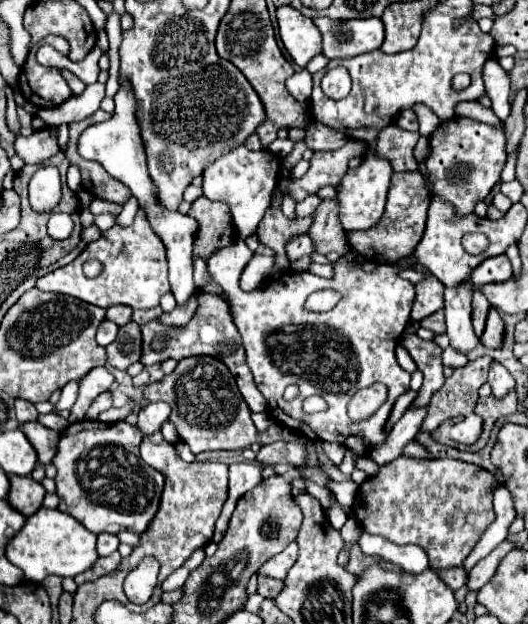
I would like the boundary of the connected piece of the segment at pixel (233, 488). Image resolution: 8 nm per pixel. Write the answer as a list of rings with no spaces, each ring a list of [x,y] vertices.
[[[246,463],[230,465],[230,491],[228,491],[228,499],[224,503],[224,509],[222,509],[222,513],[220,513],[218,521],[216,521],[216,531],[214,531],[212,541],[218,543],[222,539],[224,531],[228,527],[228,521],[230,521],[230,515],[232,515],[232,511],[236,507],[236,501],[246,491],[250,491],[252,487],[256,487],[262,481],[260,473],[262,473],[262,467],[258,467],[258,465],[254,467],[252,463],[248,463],[248,465]]]

